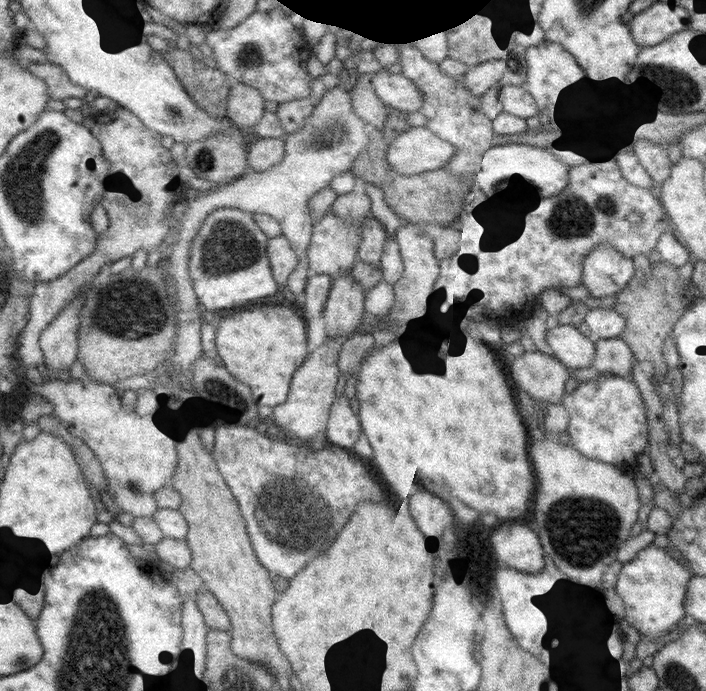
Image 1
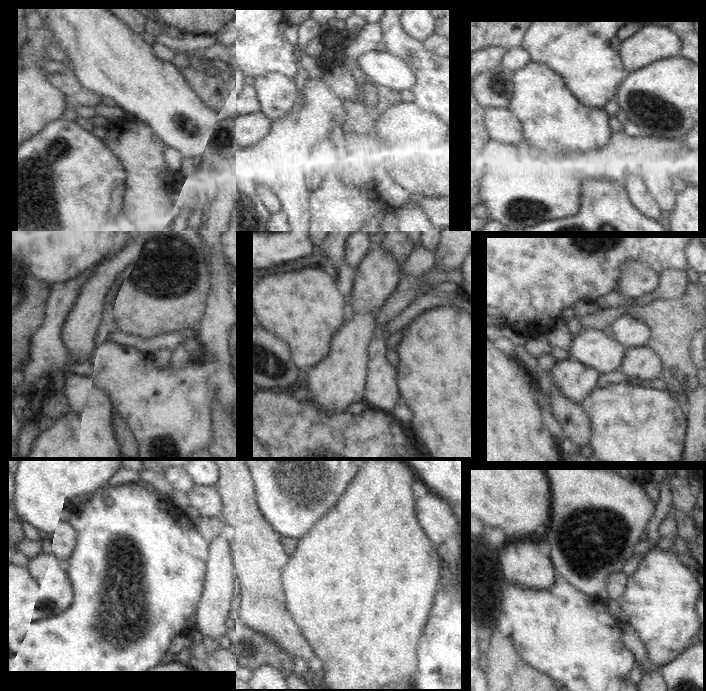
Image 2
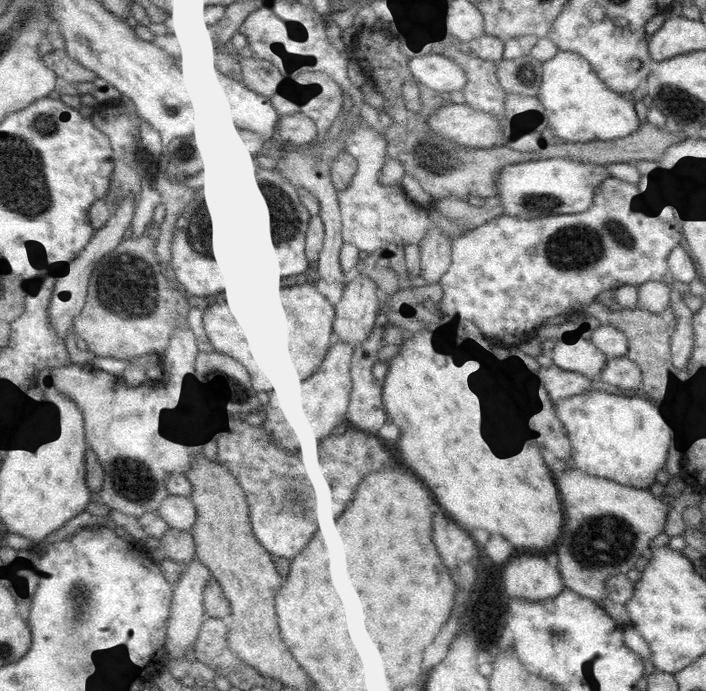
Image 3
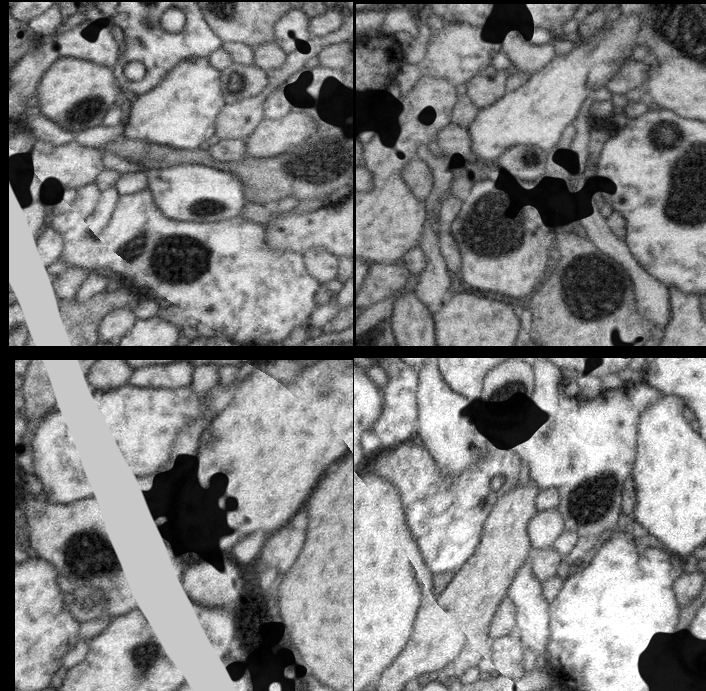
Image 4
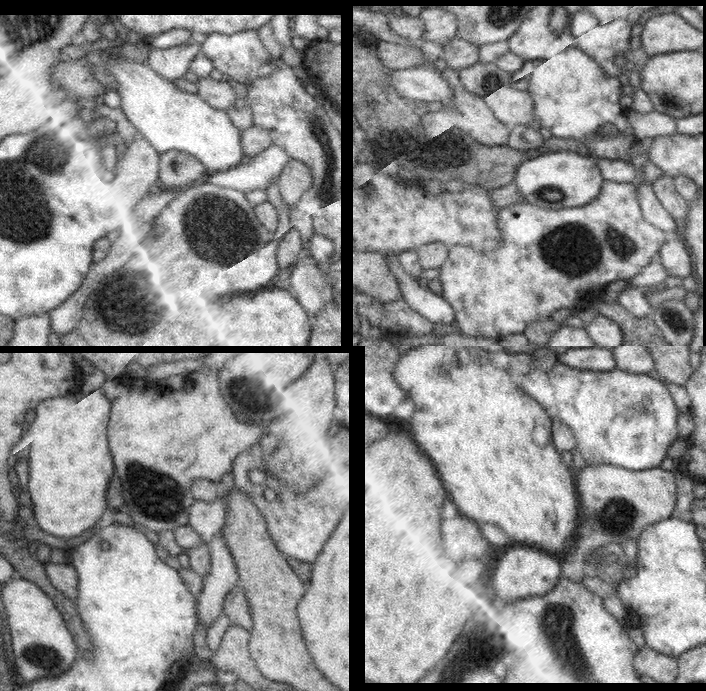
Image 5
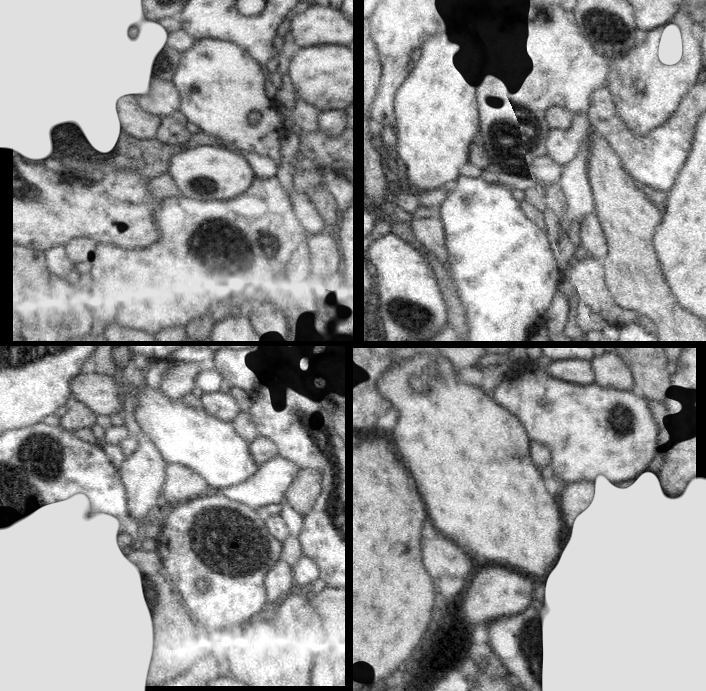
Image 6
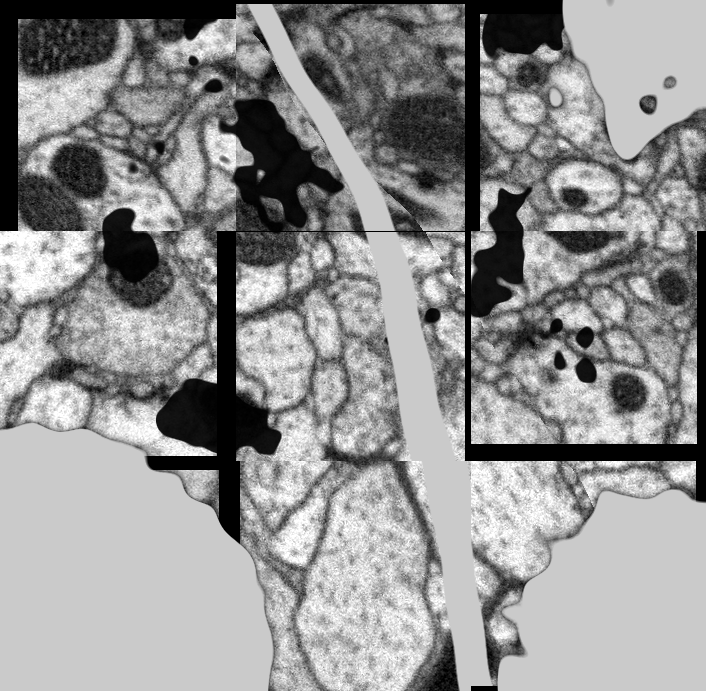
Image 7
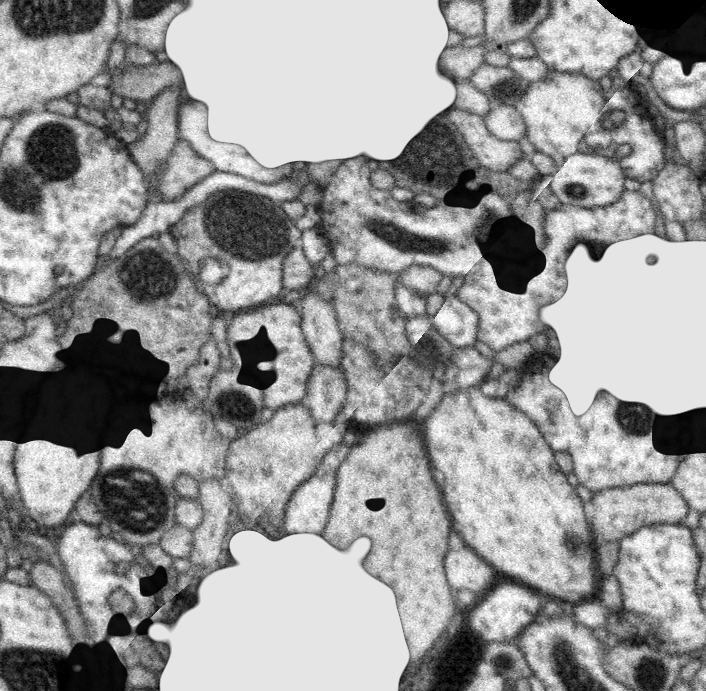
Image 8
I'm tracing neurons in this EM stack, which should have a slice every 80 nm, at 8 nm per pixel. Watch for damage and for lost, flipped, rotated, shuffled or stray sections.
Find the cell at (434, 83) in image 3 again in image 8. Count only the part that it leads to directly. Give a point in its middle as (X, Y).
(461, 94)

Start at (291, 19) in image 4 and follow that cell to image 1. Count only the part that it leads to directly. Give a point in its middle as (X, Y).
(432, 41)

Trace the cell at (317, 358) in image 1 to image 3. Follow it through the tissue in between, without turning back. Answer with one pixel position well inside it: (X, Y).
(318, 404)

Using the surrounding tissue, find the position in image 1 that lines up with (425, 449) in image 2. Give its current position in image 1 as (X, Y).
(390, 488)

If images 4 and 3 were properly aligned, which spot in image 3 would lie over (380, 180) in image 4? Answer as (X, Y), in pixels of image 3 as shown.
(376, 170)

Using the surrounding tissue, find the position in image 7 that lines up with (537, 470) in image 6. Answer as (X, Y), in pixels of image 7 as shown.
(564, 483)

